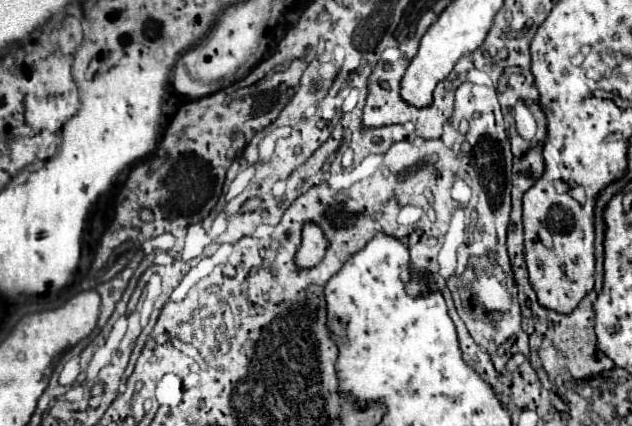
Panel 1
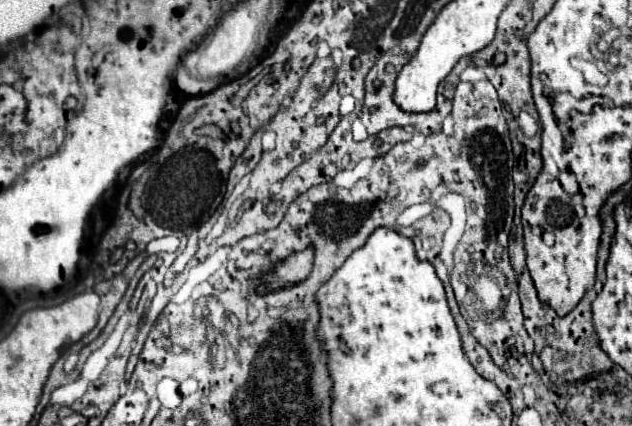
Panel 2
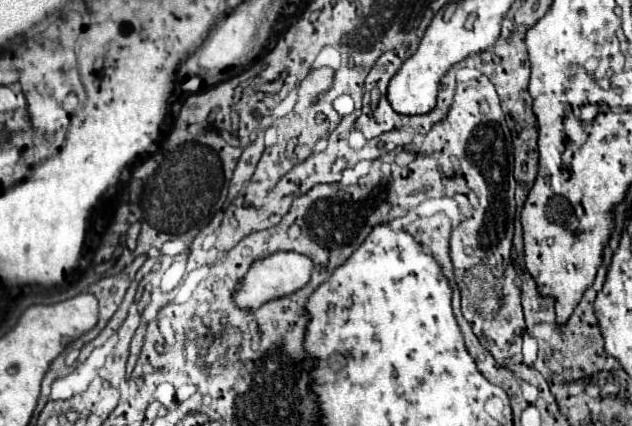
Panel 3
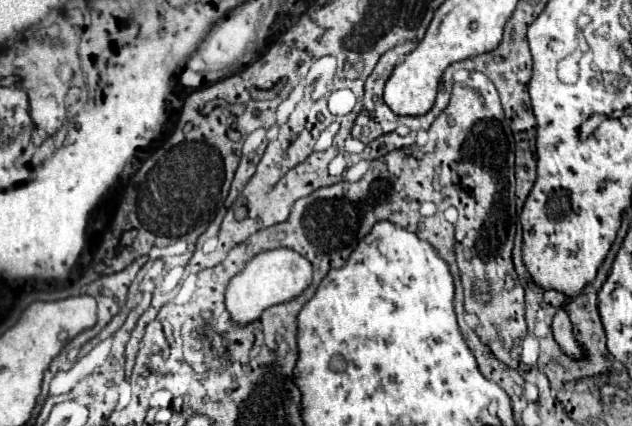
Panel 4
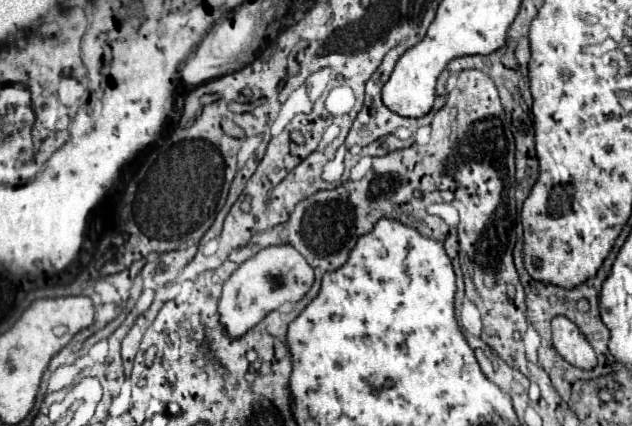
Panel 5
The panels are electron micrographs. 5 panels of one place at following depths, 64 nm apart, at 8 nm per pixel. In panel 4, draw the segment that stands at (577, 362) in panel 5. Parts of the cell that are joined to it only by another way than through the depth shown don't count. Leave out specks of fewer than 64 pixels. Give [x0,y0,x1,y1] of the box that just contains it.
[552,310,582,358]

